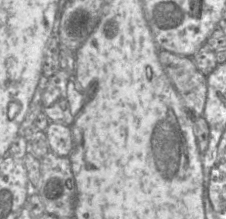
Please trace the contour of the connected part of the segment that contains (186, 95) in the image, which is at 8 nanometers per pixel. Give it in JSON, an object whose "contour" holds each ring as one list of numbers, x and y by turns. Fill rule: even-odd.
{"contour":[[166,50,159,51,159,61,191,116,202,116,207,98,207,76,201,73,192,58]]}

